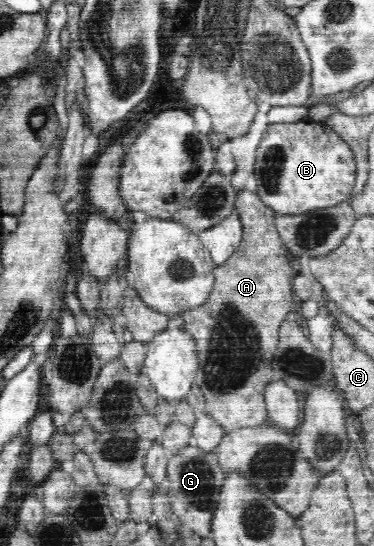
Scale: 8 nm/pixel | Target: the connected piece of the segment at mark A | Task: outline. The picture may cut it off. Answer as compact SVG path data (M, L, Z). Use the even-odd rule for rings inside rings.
M245 188L238 191L236 195L235 213L239 216L243 226L241 245L224 264L216 265L214 268L215 282L210 298L204 304L206 310L202 312L202 307L197 307L180 314L180 317L184 319L182 330L186 330L196 341L199 368L195 376L195 383L201 388L205 398L205 414L218 421L226 434L242 428L269 424L264 394L270 381L275 379L284 381L303 396L316 384L323 384L328 390L332 389L327 382L334 379L329 352L325 352L326 359L322 362L320 358L314 358L316 354L300 353L304 346L302 342L306 342L302 338L303 330L300 330L301 326L298 326L296 322L287 320L288 312L294 310L292 298L294 274L290 264L292 258L281 241L280 233L275 225L276 213L261 201L255 192ZM279 332L282 336L280 344L286 346L282 348L286 350L285 354L275 354Z

